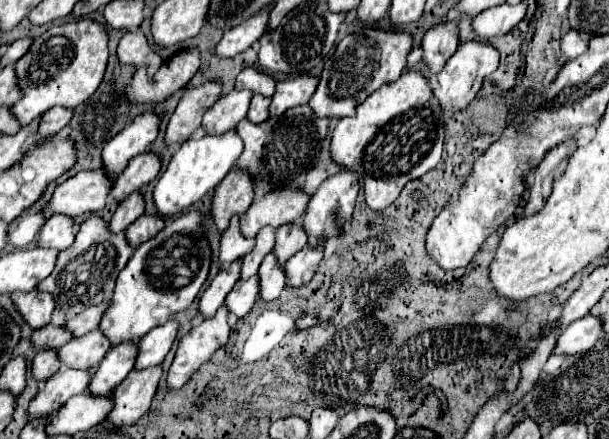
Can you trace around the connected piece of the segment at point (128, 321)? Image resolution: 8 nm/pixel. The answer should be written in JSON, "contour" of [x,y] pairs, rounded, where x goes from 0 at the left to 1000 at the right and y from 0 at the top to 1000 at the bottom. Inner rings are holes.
{"contour":[[[323,483],[291,492],[245,556],[228,560],[209,606],[195,620],[189,670],[163,733],[163,752],[186,788],[232,774],[248,747],[271,738],[314,697],[346,606],[343,556],[327,506],[330,492]]]}

